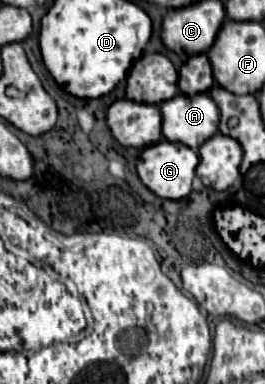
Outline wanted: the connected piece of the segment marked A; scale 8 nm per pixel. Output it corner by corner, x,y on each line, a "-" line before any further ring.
207,93
175,95
161,105
163,137
195,151
219,131
219,109

